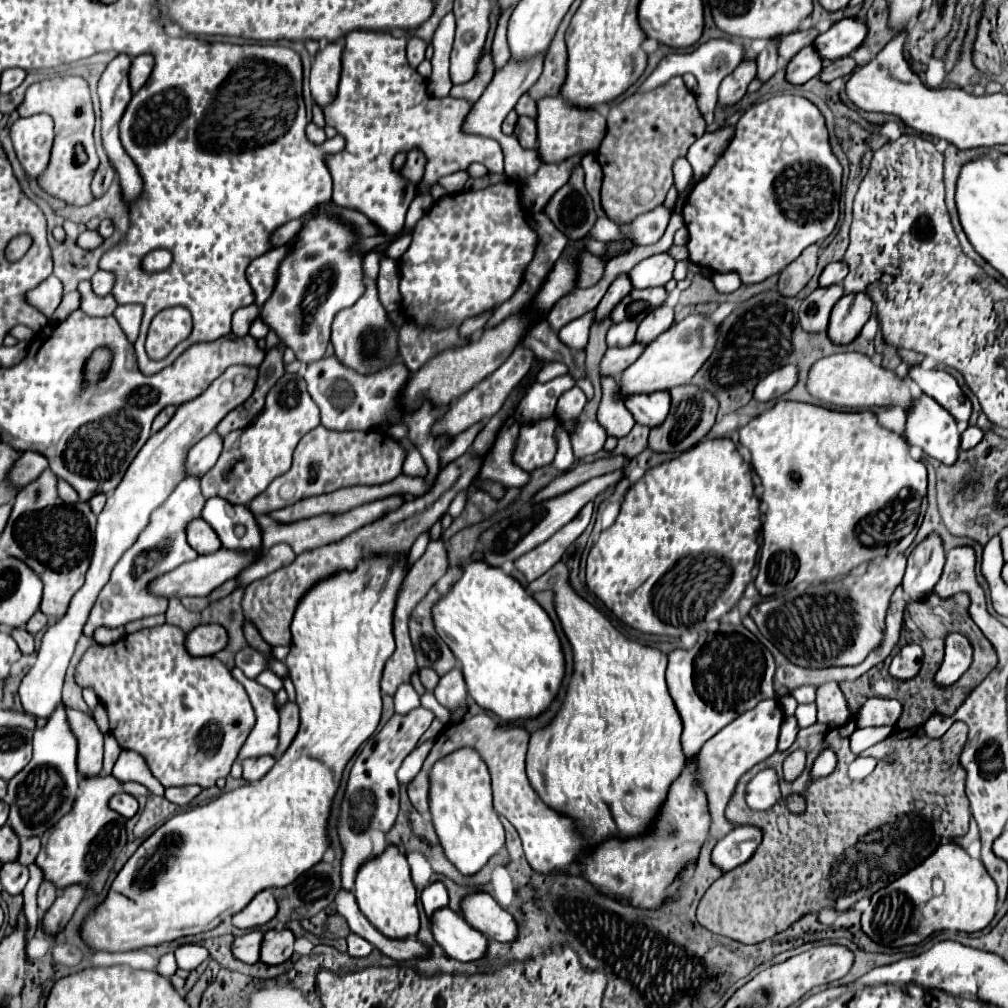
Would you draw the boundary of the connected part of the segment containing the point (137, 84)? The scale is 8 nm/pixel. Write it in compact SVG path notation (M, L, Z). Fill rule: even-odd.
M152 55L134 57L132 67L130 67L130 87L134 93L146 83L152 69L154 69L154 57Z

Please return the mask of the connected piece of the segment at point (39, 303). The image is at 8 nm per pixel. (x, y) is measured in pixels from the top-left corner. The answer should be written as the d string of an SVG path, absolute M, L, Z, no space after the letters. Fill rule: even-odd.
M50 275L36 289L28 291L26 299L28 299L30 305L34 305L46 317L50 317L56 311L56 307L60 305L60 301L62 301L62 283L60 283L60 279Z

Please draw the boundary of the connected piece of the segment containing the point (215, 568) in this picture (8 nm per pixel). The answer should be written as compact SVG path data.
M220 547L218 551L214 551L210 555L200 555L198 559L184 563L178 569L158 577L150 585L150 591L156 595L162 595L166 599L170 599L170 597L208 597L216 587L220 587L228 579L236 579L248 565L258 561L262 555L264 555L264 549L258 551L258 555L254 557L254 555L242 555L242 551L226 551L224 547Z

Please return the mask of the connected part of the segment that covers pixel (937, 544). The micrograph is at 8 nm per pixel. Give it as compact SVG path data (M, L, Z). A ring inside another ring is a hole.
M930 535L910 553L902 589L910 595L912 601L926 599L926 595L934 593L934 587L942 575L942 567L944 567L942 541L938 535Z

